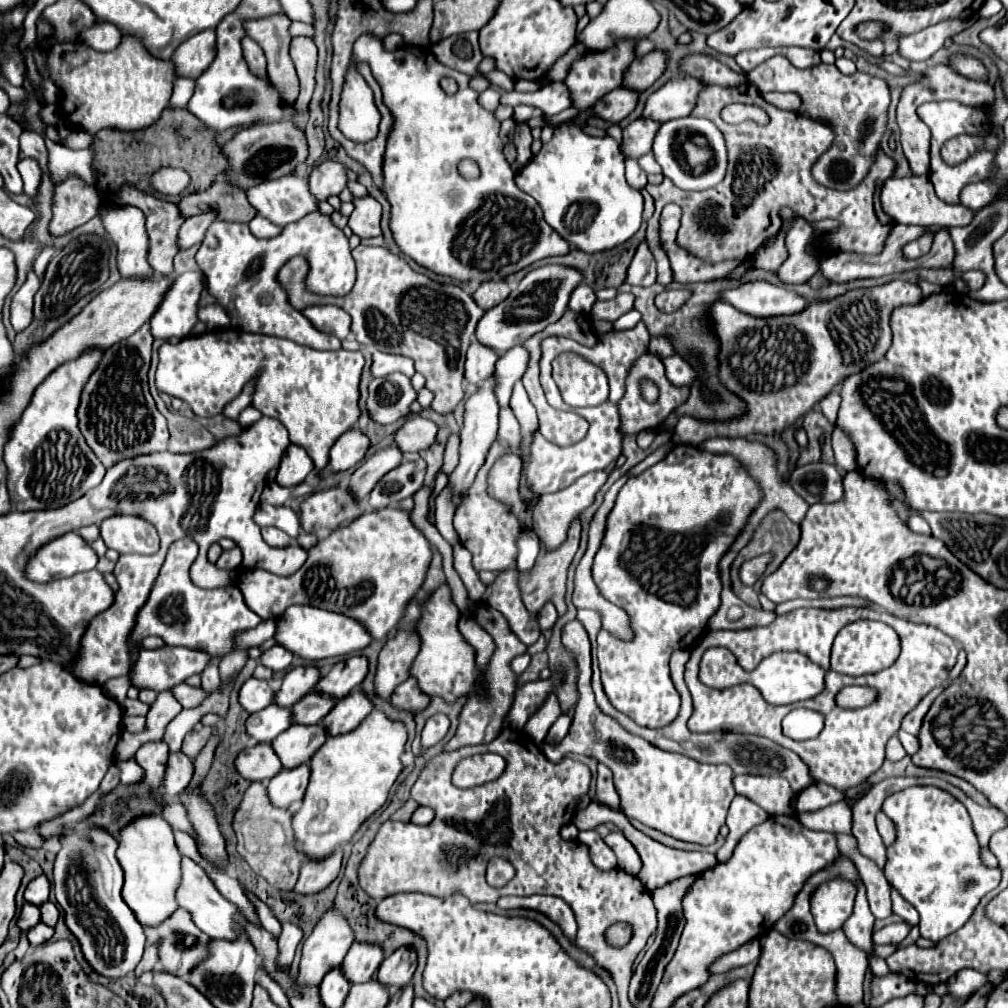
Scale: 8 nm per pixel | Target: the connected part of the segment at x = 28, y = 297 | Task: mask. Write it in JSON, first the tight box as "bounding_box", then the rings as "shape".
{"bounding_box":[10,270,40,332],"shape":[[[30,270],[24,284],[20,286],[20,290],[12,296],[10,322],[16,332],[24,330],[32,322],[32,298],[34,298],[34,290],[38,290],[38,286],[40,286],[40,280],[34,274],[34,270]]]}

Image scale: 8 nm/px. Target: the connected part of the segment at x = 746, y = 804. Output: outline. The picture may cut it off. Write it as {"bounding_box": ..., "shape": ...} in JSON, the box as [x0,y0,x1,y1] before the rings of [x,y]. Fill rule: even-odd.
{"bounding_box":[718,794,769,858],"shape":[[[737,794],[731,802],[728,810],[726,826],[730,826],[730,834],[726,838],[726,844],[718,850],[718,858],[730,858],[734,846],[738,840],[752,828],[766,821],[769,814],[750,799]]]}

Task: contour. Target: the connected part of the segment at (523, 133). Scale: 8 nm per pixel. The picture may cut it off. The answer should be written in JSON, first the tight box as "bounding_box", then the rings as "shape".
{"bounding_box":[512,126,532,164],"shape":[[[518,126],[516,132],[514,132],[514,140],[512,142],[514,142],[516,150],[518,150],[518,162],[526,164],[532,158],[532,152],[530,152],[530,146],[532,146],[530,128],[528,126]]]}

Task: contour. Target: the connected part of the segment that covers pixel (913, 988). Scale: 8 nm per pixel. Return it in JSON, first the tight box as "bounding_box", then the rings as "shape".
{"bounding_box":[872,974,932,1006],"shape":[[[888,974],[884,978],[874,978],[872,980],[872,1006],[884,1006],[886,1002],[894,998],[902,998],[908,994],[918,994],[926,996],[932,992],[932,986],[910,982],[902,974]]]}

